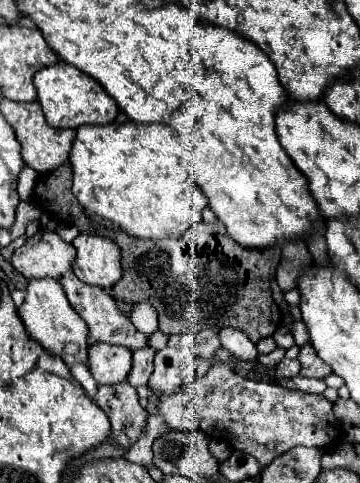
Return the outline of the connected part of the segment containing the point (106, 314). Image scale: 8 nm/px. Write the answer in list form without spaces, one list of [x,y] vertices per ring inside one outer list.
[[[66,272],[62,278],[60,278],[60,284],[68,296],[68,302],[72,304],[72,308],[80,314],[80,318],[86,322],[88,326],[88,334],[96,340],[96,342],[106,342],[106,344],[116,344],[116,346],[124,346],[128,350],[140,350],[140,348],[146,348],[150,346],[148,344],[148,336],[140,334],[132,322],[128,320],[128,316],[124,316],[116,302],[112,300],[112,296],[108,296],[102,288],[98,286],[86,286],[84,282],[80,282],[72,272]]]

